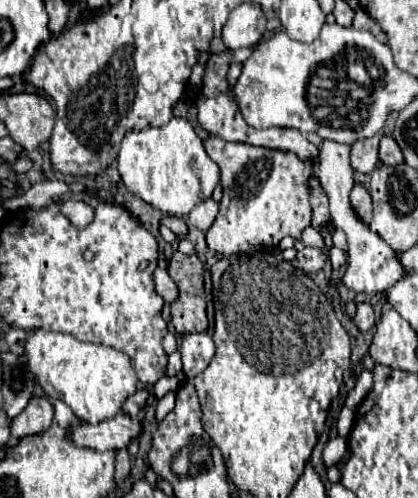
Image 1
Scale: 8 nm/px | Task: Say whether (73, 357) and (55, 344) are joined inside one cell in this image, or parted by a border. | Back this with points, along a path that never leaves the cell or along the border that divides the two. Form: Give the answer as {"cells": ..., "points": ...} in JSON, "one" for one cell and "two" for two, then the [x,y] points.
{"cells":"one","points":[[62,353]]}

